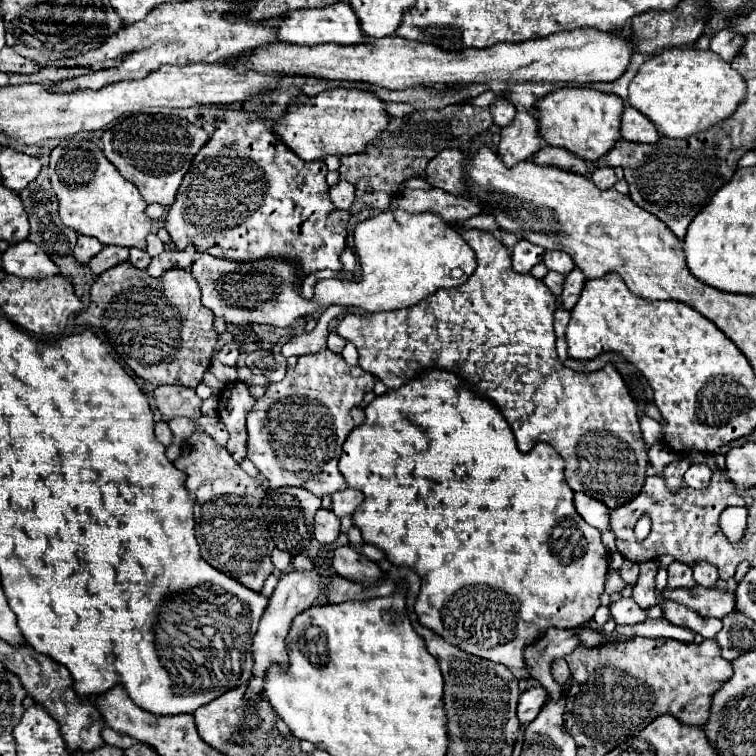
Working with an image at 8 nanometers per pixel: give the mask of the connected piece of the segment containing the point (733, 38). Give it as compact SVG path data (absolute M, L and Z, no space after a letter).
M725 28L713 36L711 50L717 52L725 62L731 62L733 58L739 56L739 50L743 44L745 44L745 34L739 34L739 32Z

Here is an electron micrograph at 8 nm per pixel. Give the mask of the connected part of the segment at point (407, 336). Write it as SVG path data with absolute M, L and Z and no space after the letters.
M463 230L461 232L463 240L473 248L475 256L477 256L477 268L475 272L469 276L469 280L465 284L461 284L459 288L443 288L443 290L437 290L433 292L431 296L427 296L423 302L415 304L415 306L409 306L409 308L401 308L401 310L391 310L391 312L375 312L375 314L347 314L339 326L337 326L337 332L353 342L357 346L357 352L359 352L359 366L367 372L371 372L375 378L379 378L387 388L399 388L403 386L407 380L411 380L417 372L421 370L429 370L429 368L447 368L451 372L457 372L461 374L471 386L475 386L475 390L491 400L497 402L501 414L505 416L505 420L509 422L513 434L515 434L515 440L517 440L517 446L521 452L529 452L531 446L537 442L537 440L543 440L547 444L551 444L557 454L565 460L565 480L567 484L575 490L575 492L585 492L589 494L591 498L597 498L601 502L605 502L609 508L617 508L621 502L627 502L631 498L635 498L639 494L639 490L643 488L643 482L645 482L645 470L647 470L647 446L645 442L641 440L641 430L639 430L639 420L637 420L637 408L635 408L635 402L633 398L629 396L629 390L623 382L623 378L619 376L619 372L611 366L611 364L605 364L605 368L601 368L599 372L589 372L589 374L583 374L583 372L575 372L567 366L561 364L561 360L557 358L557 350L555 350L555 334L553 334L553 314L557 310L557 298L551 294L551 290L545 286L543 280L537 280L533 278L531 274L519 274L511 268L511 256L509 256L509 250L507 246L503 246L503 242L499 242L491 232L485 232L485 230Z

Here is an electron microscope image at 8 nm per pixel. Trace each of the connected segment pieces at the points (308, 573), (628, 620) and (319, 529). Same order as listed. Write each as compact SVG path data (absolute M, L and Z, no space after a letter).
M317 568L311 570L291 570L289 574L283 574L279 578L279 584L273 592L273 596L269 598L269 606L267 612L261 618L259 630L253 636L253 658L255 658L255 666L253 666L253 674L251 680L247 684L247 700L255 700L255 696L259 696L263 692L263 674L267 670L269 664L287 664L287 654L285 654L285 636L287 630L291 626L291 620L305 608L313 606L313 602L317 600L317 596L321 594L321 586L323 586L323 576L319 574Z
M623 596L619 602L609 606L615 622L621 624L637 624L637 622L645 622L645 612L635 606L635 600L631 596Z
M321 508L315 514L315 538L321 544L333 544L341 534L339 528L341 528L341 520L331 510Z

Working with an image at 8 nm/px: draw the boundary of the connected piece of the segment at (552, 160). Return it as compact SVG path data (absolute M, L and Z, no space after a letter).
M545 146L541 148L533 158L533 162L537 164L547 164L547 166L557 166L563 170L571 170L577 174L587 174L587 162L571 152L567 152L565 148L553 148L553 146Z

